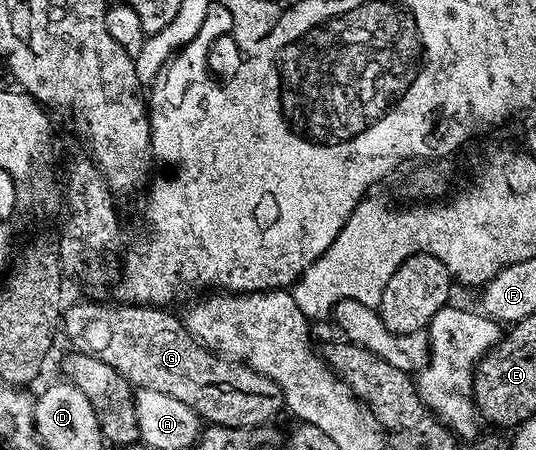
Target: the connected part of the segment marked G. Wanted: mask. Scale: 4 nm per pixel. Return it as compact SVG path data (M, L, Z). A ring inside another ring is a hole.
M75 304L72 308L70 305L63 326L70 331L74 351L100 357L136 389L161 390L161 394L185 402L208 425L253 429L270 425L274 416L284 411L283 392L274 380L202 348L183 327L180 317L167 312L159 306L98 308L95 304Z

